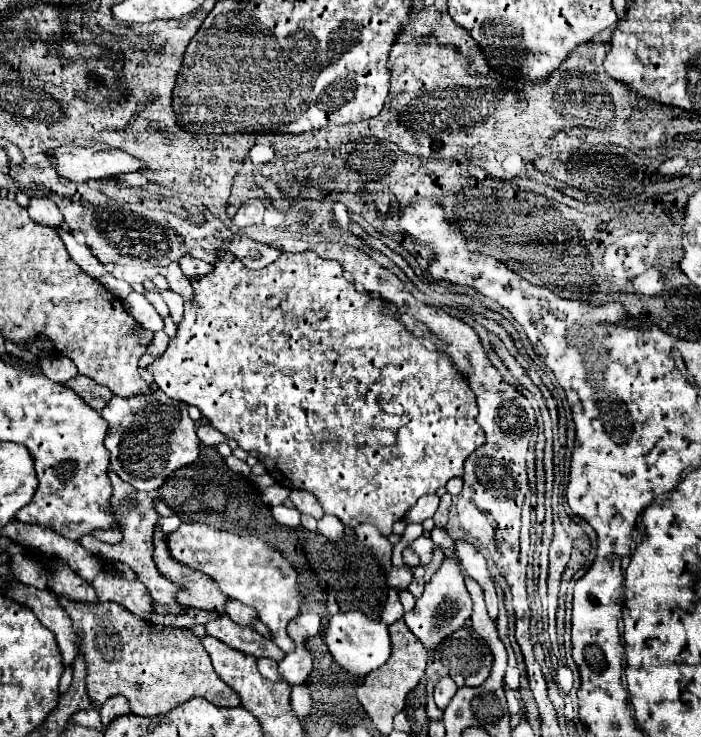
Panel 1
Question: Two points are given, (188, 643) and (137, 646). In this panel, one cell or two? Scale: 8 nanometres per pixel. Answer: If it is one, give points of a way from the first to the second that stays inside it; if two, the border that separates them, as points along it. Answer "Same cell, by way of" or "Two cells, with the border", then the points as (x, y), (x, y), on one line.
Same cell, by way of (148, 653)

